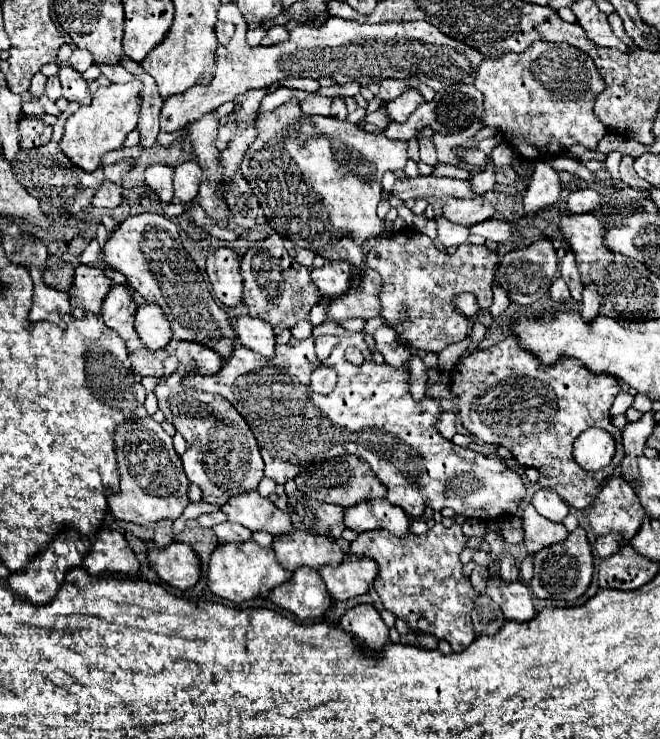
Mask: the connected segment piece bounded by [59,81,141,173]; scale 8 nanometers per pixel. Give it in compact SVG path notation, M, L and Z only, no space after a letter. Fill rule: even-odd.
M111 83L109 87L99 87L93 95L93 101L89 107L79 107L77 113L73 113L65 123L63 139L59 141L61 151L73 161L73 165L81 167L83 171L95 171L101 165L101 159L109 151L117 151L123 147L129 131L137 127L139 119L139 91L141 83Z

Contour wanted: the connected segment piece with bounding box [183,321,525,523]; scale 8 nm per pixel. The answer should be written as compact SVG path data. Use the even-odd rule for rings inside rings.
M327 321L323 325L317 325L309 339L303 341L291 339L285 345L277 345L273 359L265 359L263 355L257 355L247 347L237 347L231 359L225 361L225 365L217 375L203 377L199 373L191 373L185 377L183 385L223 395L245 417L259 443L265 461L265 475L275 483L287 483L309 465L351 453L361 455L361 459L365 459L371 465L379 481L387 487L387 499L393 505L401 507L409 517L421 517L427 507L431 507L433 511L449 507L457 515L489 523L501 519L503 515L505 517L515 515L519 511L521 501L525 499L525 485L521 477L509 467L505 467L503 461L487 459L471 451L469 447L457 447L437 433L435 419L441 413L439 401L429 397L425 397L419 403L413 401L409 393L409 371L405 367L395 369L391 365L375 365L371 361L369 347L365 345L363 333L345 331L337 323ZM331 333L339 337L339 343L333 347L325 363L337 371L339 381L329 395L319 395L309 389L309 375L321 365L321 361L315 355L315 339L317 335L331 335ZM349 345L359 347L361 353L365 355L365 363L361 367L355 367L345 359L345 349Z

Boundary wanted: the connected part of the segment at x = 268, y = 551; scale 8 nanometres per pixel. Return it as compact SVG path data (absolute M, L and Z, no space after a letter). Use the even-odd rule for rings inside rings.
M245 541L245 543L227 543L219 545L211 559L209 559L209 575L207 575L207 587L213 595L233 601L233 603L243 603L247 599L253 599L257 595L263 595L271 591L273 587L285 583L291 573L285 571L275 557L273 547L261 547L255 541Z

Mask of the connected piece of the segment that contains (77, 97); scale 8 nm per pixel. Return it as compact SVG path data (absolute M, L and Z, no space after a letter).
M61 67L59 79L61 79L61 85L63 85L63 97L67 101L75 101L79 105L89 105L89 99L91 99L89 85L75 69Z

